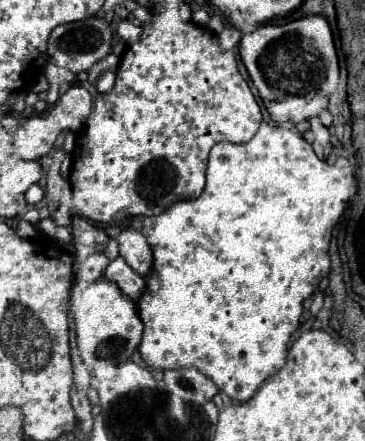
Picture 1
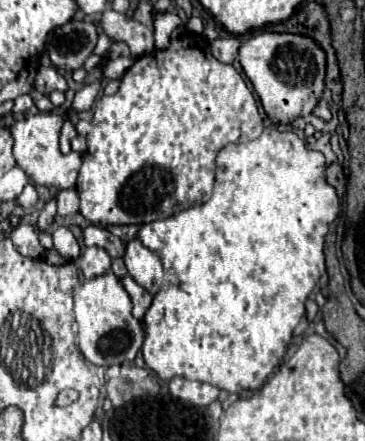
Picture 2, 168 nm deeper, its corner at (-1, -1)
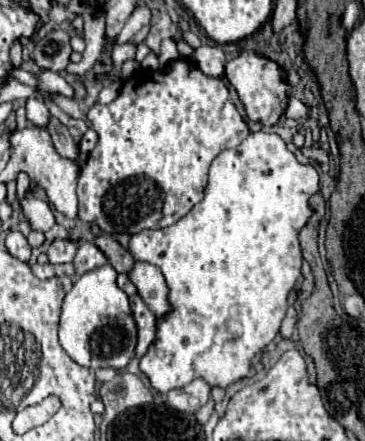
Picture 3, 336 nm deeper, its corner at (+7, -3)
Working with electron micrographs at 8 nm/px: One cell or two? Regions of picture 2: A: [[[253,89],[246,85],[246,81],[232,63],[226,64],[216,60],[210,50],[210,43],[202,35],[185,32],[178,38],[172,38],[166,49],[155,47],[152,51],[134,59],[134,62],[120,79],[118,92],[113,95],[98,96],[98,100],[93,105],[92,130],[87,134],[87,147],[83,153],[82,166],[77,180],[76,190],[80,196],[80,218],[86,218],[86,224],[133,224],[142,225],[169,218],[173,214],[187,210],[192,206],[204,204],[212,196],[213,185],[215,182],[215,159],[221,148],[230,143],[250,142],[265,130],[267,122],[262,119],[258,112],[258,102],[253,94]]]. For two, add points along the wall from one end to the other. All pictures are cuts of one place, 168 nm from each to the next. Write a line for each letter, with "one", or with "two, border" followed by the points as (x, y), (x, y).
A: one

